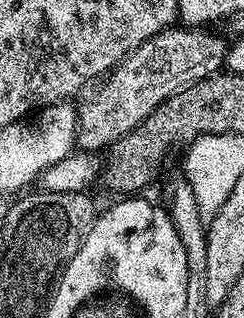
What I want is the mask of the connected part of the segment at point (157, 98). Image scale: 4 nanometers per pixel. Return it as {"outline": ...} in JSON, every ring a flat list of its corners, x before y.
{"outline":[[172,28,162,30,157,36,145,40,136,50,132,50,110,74,98,83,95,95,82,107,78,107,79,128,77,146,83,152,103,152,121,136,128,134,137,124,146,120,154,110,169,96,205,80,210,74,220,73,227,60,228,39,218,38,215,34,203,34,199,28]]}

